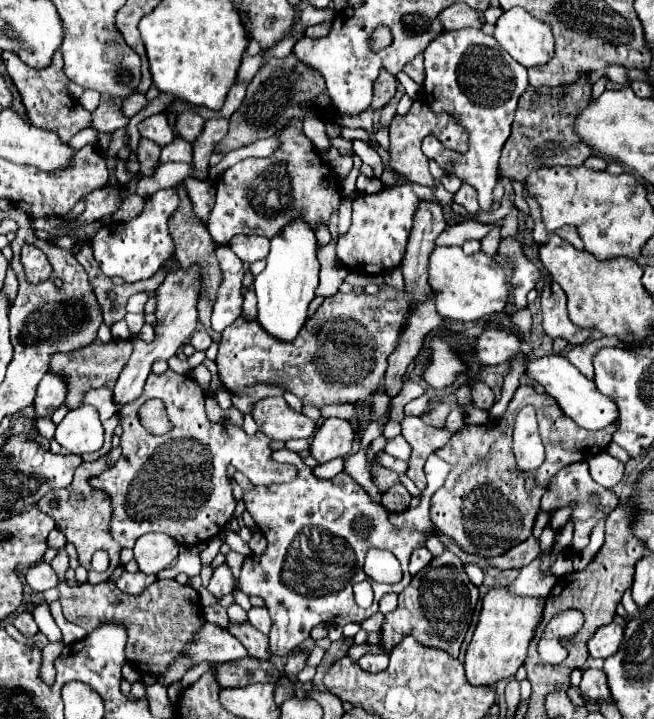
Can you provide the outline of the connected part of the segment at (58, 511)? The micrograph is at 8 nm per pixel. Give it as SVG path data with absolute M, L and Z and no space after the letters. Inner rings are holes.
M113 448L109 454L101 456L99 460L95 462L83 462L77 470L75 470L75 478L73 478L73 484L65 490L59 490L59 492L49 492L47 496L43 496L43 500L37 504L43 512L47 512L55 522L57 522L57 528L65 532L67 540L77 548L77 554L79 554L79 564L85 566L89 570L89 562L91 562L91 556L97 552L97 550L105 550L109 554L109 568L107 572L91 572L89 570L89 584L99 584L99 582L105 582L113 570L119 566L119 544L115 544L115 540L111 540L111 536L107 534L107 524L109 524L109 518L111 518L111 502L109 502L109 496L103 496L103 492L95 490L89 480L93 476L99 476L105 468L113 466L121 456L121 448ZM51 502L57 502L57 506L51 506Z

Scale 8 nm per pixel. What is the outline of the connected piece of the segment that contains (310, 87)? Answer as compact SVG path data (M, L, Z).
M289 54L287 58L271 58L269 64L257 72L253 82L247 86L247 96L241 104L241 108L231 116L229 132L217 144L217 152L231 152L241 146L253 144L255 140L269 138L275 134L277 128L281 128L289 118L303 120L303 110L299 108L299 102L307 100L313 104L313 100L325 90L323 76L313 70L311 66L305 66L297 60L295 54Z

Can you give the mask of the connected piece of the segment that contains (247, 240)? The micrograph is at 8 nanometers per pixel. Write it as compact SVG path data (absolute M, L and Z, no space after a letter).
M233 236L229 248L245 262L255 262L267 256L269 240L261 236Z

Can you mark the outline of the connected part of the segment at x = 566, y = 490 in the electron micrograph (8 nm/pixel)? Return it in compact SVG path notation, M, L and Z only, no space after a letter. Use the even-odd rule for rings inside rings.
M585 460L569 464L567 468L563 468L561 472L555 474L555 478L551 480L547 494L543 496L543 504L541 510L547 514L557 512L559 508L573 508L571 512L571 520L575 524L575 532L573 532L573 542L569 546L571 552L581 552L587 544L589 544L589 536L591 530L597 526L599 520L603 520L615 506L619 504L619 498L613 490L603 488L601 484L597 484L591 474L589 474L589 464Z

